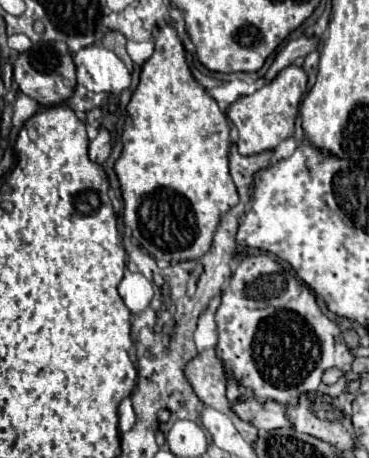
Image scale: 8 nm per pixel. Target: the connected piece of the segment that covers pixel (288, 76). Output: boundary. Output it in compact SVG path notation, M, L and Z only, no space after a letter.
M289 65L285 67L275 81L263 85L253 95L237 99L229 107L229 119L239 131L237 149L241 155L255 155L261 151L275 149L283 139L291 137L295 131L295 117L299 111L299 101L307 91L307 73L303 67Z

